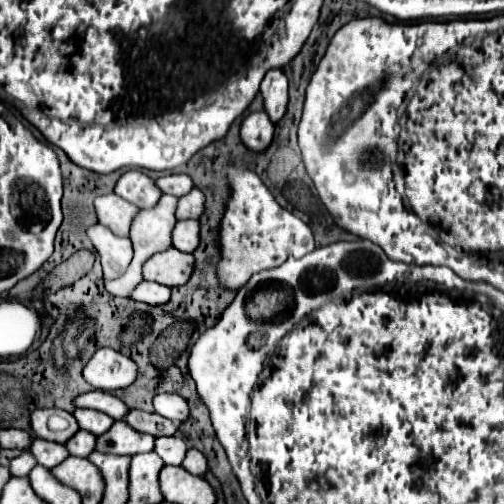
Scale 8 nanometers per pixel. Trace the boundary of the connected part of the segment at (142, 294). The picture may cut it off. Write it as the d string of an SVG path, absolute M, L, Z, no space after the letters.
M143 281L135 291L133 297L135 301L143 301L147 305L163 305L171 299L171 289L159 283L151 283L151 281Z

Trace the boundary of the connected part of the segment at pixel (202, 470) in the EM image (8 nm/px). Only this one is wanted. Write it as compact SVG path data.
M189 449L189 451L187 451L187 457L185 457L185 461L183 461L183 467L185 467L189 473L193 473L193 475L205 475L207 469L209 469L207 457L205 457L201 451L197 451L197 449Z

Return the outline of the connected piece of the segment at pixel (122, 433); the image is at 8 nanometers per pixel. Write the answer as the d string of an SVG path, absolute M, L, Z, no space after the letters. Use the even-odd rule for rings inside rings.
M115 421L113 427L97 437L97 451L115 455L137 455L153 451L155 437L135 431L125 421Z

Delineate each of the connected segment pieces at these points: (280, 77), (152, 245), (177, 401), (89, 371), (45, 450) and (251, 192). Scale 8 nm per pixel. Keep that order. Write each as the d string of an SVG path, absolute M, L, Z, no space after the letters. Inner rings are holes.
M281 69L267 71L263 83L261 83L261 95L263 95L263 109L271 117L273 123L277 123L287 113L287 77Z
M163 195L155 209L143 209L139 211L139 217L135 217L131 225L131 241L133 241L135 257L127 273L121 277L121 285L127 287L127 297L143 281L143 271L141 271L143 263L155 253L173 247L171 233L177 223L175 217L177 201L179 199L175 195Z
M163 393L163 395L157 395L153 399L153 405L155 405L155 413L175 421L175 423L183 423L187 421L189 417L189 405L183 397L179 397L177 393Z
M109 347L99 349L83 369L85 381L101 391L129 387L135 383L137 375L139 375L137 363Z
M35 439L29 451L35 455L37 463L47 467L47 469L53 469L55 465L63 463L69 457L69 451L67 451L65 445L43 441L43 439Z
M227 167L225 173L233 187L233 195L227 201L221 221L219 237L223 259L219 263L219 277L223 277L223 285L227 285L227 289L239 289L251 275L283 265L289 255L299 259L315 249L309 225L283 209L253 171Z

